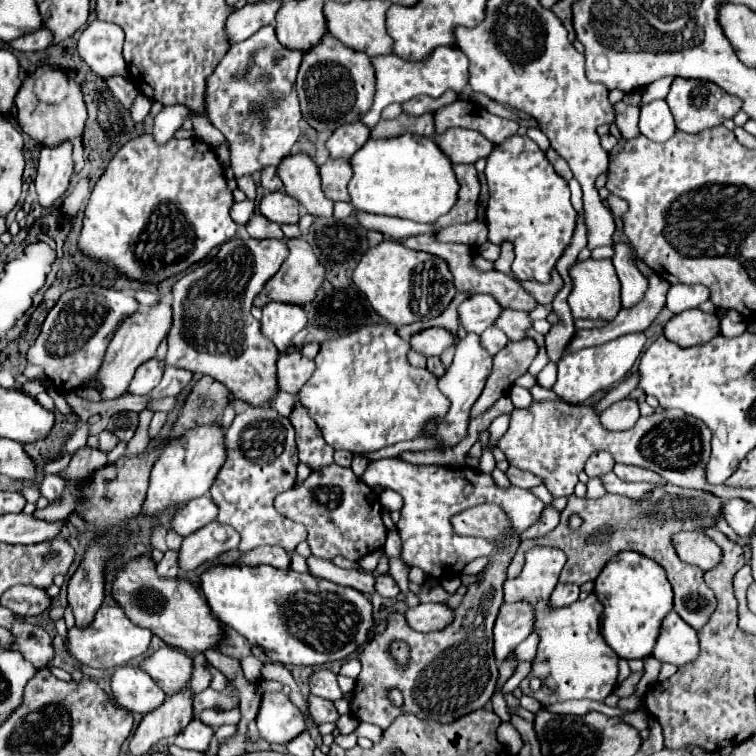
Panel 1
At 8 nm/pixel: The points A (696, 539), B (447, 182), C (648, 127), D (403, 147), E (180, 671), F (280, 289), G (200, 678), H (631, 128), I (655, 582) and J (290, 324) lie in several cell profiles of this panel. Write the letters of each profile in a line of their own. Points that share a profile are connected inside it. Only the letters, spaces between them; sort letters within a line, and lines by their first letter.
A
B D
C
E
F
G
H
I
J

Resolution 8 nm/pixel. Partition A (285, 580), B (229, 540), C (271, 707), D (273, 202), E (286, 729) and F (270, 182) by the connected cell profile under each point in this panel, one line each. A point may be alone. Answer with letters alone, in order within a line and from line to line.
A
B
C E
D
F

